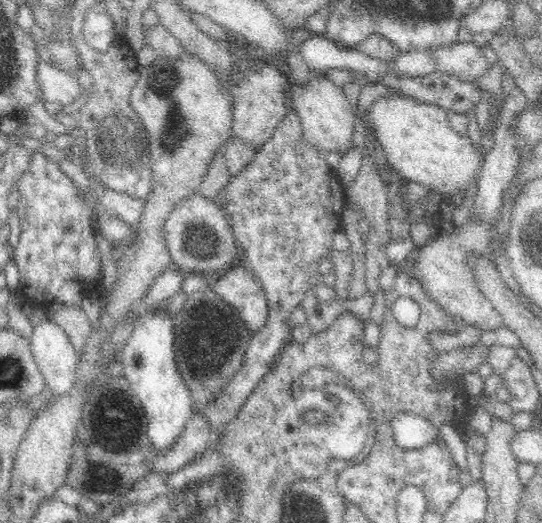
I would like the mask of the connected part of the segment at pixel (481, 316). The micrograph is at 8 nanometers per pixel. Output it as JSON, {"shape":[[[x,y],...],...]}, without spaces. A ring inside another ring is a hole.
{"shape":[[[473,217],[463,226],[465,238],[447,238],[447,242],[442,242],[432,237],[430,241],[420,244],[404,265],[426,299],[434,302],[446,315],[463,319],[467,324],[483,330],[497,330],[503,334],[501,317],[478,291],[471,277],[471,265],[467,263],[471,251],[490,256],[490,229],[485,219]]]}

